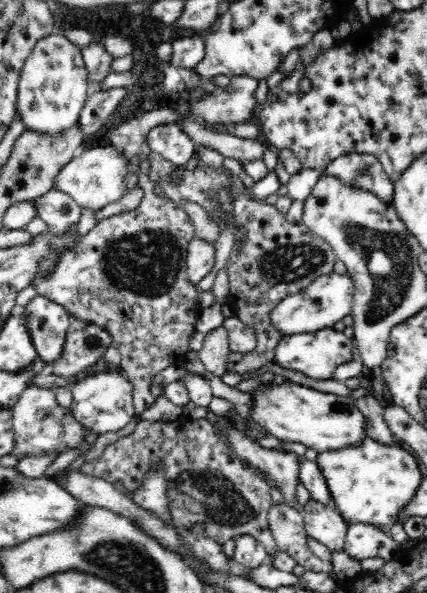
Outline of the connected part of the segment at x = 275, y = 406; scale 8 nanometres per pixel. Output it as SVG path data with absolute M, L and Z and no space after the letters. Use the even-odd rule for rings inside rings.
M295 383L264 386L253 395L257 406L249 418L280 440L305 444L321 454L358 447L370 438L367 419L350 396L322 393Z

